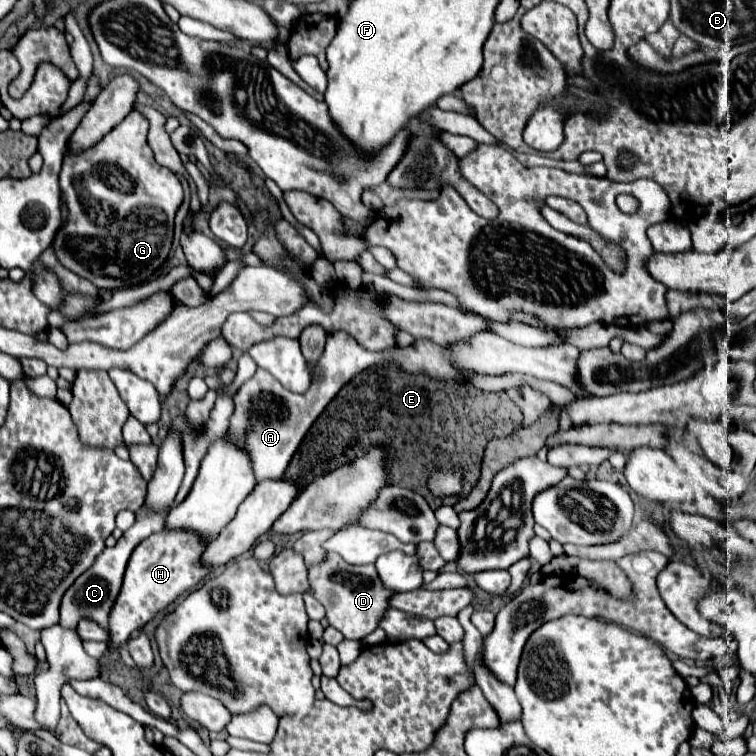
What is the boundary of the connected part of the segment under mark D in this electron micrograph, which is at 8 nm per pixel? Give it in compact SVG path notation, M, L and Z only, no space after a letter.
M329 553L321 563L309 569L309 583L315 591L315 599L327 611L329 625L341 631L345 639L357 641L365 639L371 631L377 629L377 623L389 609L389 599L395 595L395 591L381 583L375 565L349 565L335 553Z

